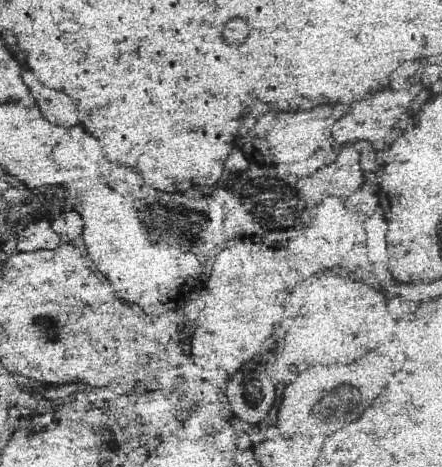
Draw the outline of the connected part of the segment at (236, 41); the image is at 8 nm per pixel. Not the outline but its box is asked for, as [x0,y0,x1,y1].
[225,19,249,45]

